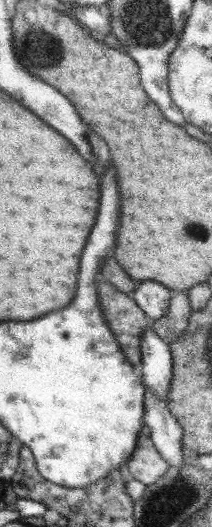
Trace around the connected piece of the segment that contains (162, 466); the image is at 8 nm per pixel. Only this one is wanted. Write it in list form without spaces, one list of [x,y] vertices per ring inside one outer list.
[[[144,424],[138,434],[136,451],[132,453],[127,462],[132,478],[140,480],[146,486],[160,480],[170,467],[156,451],[150,438],[150,432],[150,428]]]

